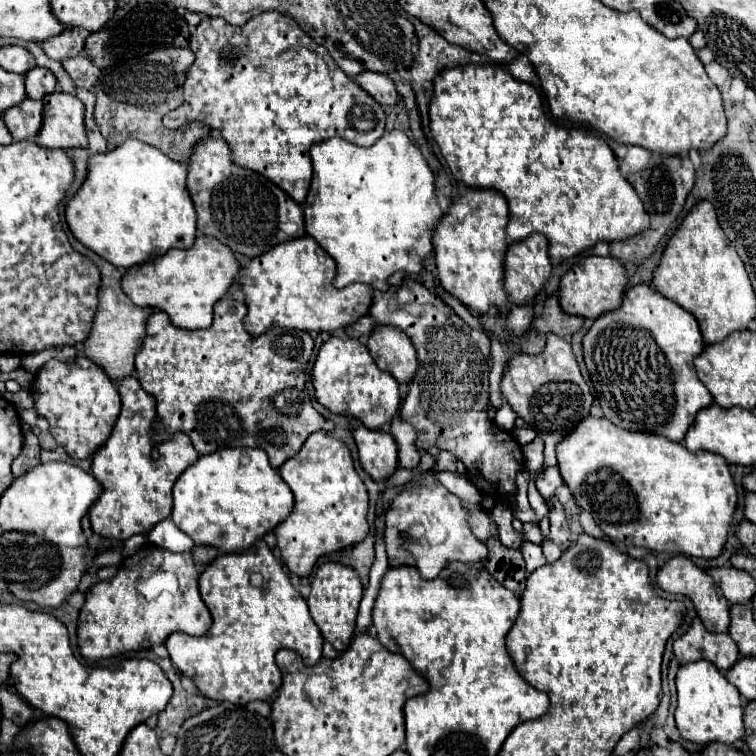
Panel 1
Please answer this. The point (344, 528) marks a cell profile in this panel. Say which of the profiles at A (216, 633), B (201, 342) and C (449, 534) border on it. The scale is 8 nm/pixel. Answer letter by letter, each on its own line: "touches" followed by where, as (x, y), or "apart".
A: touches (286, 567)
B: touches (302, 446)
C: apart

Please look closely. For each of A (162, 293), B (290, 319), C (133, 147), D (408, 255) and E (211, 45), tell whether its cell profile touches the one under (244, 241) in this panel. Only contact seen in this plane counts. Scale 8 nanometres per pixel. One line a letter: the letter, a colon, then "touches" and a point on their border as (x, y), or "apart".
A: touches (218, 240)
B: touches (278, 245)
C: touches (191, 199)
D: touches (303, 219)
E: touches (256, 171)

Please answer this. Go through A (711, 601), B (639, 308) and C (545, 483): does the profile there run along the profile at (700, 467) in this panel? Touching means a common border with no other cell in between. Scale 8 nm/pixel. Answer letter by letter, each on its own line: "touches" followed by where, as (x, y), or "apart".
A: touches (683, 554)
B: touches (640, 431)
C: touches (560, 474)

